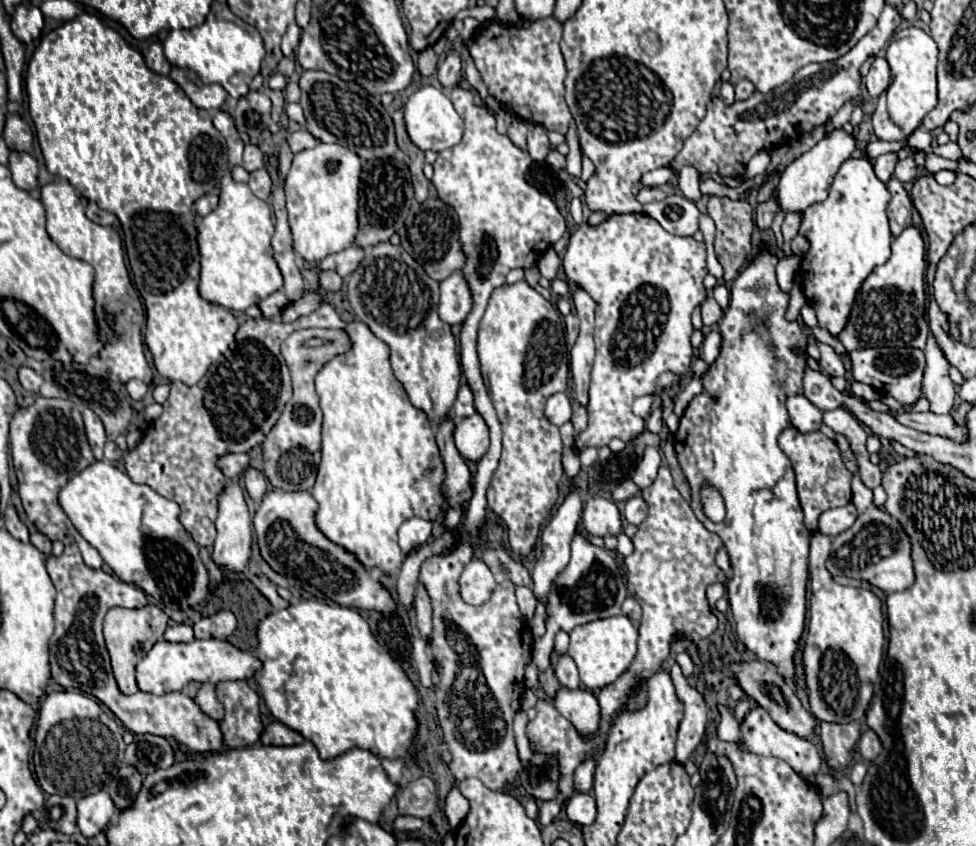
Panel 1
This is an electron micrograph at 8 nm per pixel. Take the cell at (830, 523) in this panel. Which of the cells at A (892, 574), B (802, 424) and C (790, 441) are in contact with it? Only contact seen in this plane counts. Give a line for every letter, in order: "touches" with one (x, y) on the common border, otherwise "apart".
A: touches (853, 522)
B: apart
C: touches (828, 509)

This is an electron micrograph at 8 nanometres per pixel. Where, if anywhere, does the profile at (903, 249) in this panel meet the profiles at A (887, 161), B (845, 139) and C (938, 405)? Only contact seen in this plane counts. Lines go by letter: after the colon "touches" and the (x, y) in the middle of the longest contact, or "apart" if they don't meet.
A: apart
B: apart
C: touches (926, 341)

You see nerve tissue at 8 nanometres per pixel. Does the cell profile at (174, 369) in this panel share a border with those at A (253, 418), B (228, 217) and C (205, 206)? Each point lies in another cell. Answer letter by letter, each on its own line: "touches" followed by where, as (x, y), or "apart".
A: touches (202, 377)
B: touches (199, 274)
C: touches (196, 201)

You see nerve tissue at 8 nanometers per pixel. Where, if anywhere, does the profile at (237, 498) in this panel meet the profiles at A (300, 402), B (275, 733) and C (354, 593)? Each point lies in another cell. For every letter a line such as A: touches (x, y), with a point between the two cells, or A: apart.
A: apart
B: apart
C: touches (252, 524)

